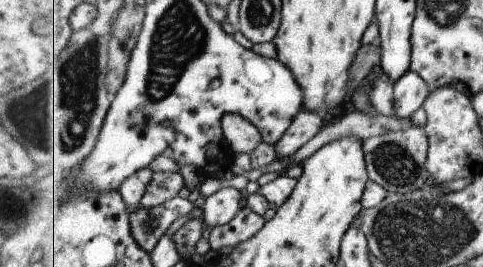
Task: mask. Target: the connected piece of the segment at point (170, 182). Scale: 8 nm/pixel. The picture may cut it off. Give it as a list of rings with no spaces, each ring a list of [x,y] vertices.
[[[154,172],[153,181],[147,188],[147,193],[141,199],[139,206],[147,207],[147,209],[161,205],[181,193],[181,189],[186,187],[185,179],[181,172],[177,173],[161,173]]]

